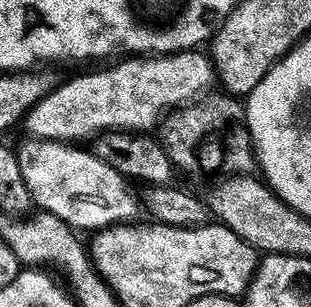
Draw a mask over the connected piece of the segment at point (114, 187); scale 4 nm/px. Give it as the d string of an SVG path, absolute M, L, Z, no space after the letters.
M29 138L20 148L17 148L23 178L31 192L32 201L44 213L55 215L74 231L93 230L100 232L110 226L134 223L138 218L141 200L131 188L132 183L96 153L89 153L85 148L64 142L47 141L45 139Z

